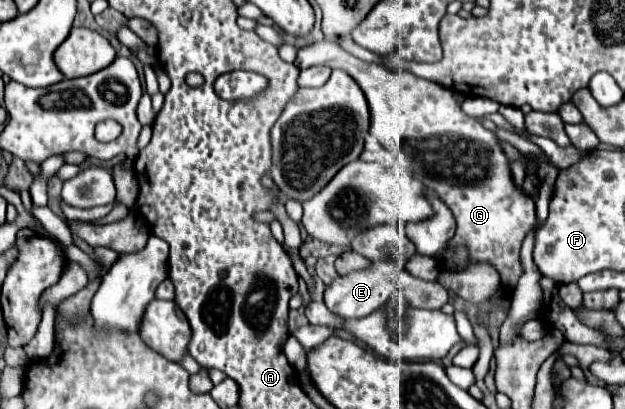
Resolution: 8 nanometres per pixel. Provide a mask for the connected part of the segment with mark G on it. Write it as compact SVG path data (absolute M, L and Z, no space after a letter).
M330 40L300 48L294 66L300 70L308 66L340 68L356 80L370 108L370 126L362 151L365 147L367 151L377 152L382 144L416 180L428 190L434 190L454 212L456 234L434 260L444 262L448 250L466 246L470 264L482 262L498 270L502 290L498 308L508 310L512 292L524 272L520 246L524 236L536 226L536 206L534 198L516 186L498 136L486 130L480 120L466 116L450 88L408 72L392 72L380 64L364 62Z

